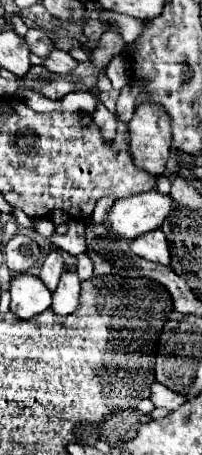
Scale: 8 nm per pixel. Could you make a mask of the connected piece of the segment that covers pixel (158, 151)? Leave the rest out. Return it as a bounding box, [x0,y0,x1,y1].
[129,102,171,178]

